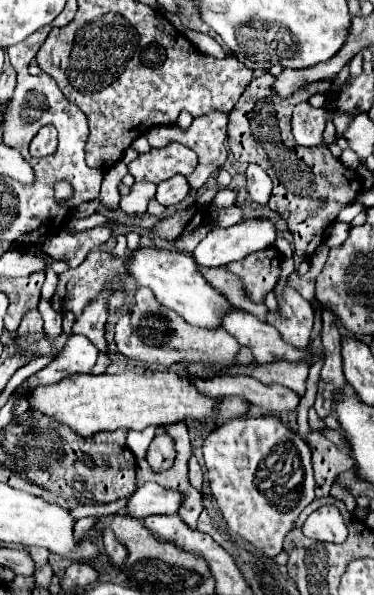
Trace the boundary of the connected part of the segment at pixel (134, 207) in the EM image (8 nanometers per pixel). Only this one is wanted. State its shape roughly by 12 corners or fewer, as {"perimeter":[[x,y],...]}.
{"perimeter":[[134,183],[122,197],[120,207],[126,213],[144,215],[156,185]]}

